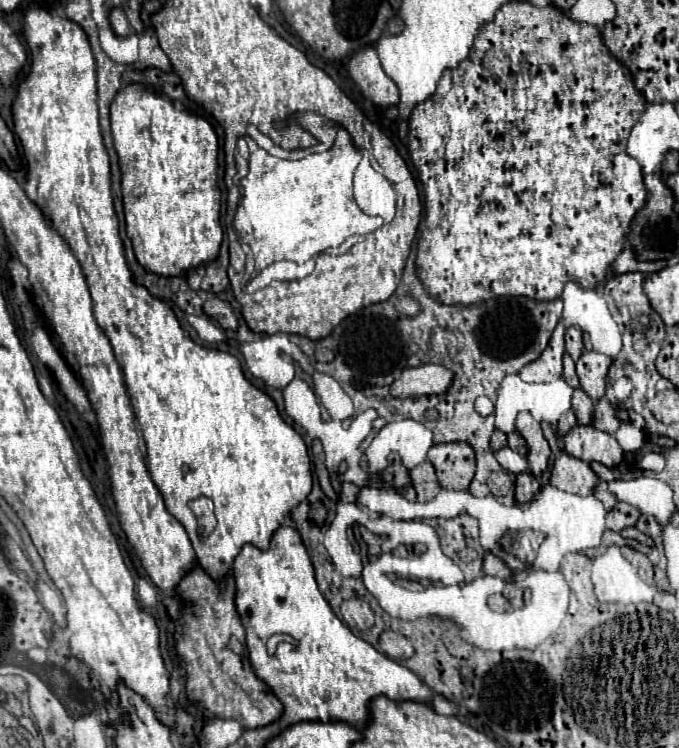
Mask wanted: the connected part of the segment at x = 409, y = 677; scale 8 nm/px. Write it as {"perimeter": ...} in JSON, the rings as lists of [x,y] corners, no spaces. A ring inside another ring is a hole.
{"perimeter":[[[279,526],[271,538],[271,546],[267,550],[257,550],[253,544],[245,544],[239,556],[233,562],[233,578],[237,584],[235,604],[241,616],[241,622],[247,632],[247,650],[249,660],[253,654],[253,670],[255,674],[275,692],[275,696],[283,702],[285,712],[279,720],[289,728],[301,720],[321,720],[321,722],[345,722],[363,732],[371,722],[369,704],[377,696],[387,696],[393,702],[423,702],[431,704],[433,690],[409,668],[397,664],[395,660],[387,658],[385,654],[377,652],[369,642],[357,638],[331,610],[327,600],[323,598],[321,590],[315,582],[315,570],[307,548],[301,542],[301,536],[291,526]],[[273,634],[289,634],[293,636],[299,646],[293,648],[291,644],[279,644],[277,654],[269,656],[265,642]]]}

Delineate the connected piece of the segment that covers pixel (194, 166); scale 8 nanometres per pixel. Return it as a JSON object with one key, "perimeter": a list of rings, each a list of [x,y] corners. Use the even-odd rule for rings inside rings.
{"perimeter":[[[129,84],[127,88],[123,88],[115,100],[111,103],[111,134],[113,142],[115,142],[115,150],[119,154],[119,166],[121,166],[121,188],[123,188],[123,208],[125,208],[125,224],[127,224],[127,234],[131,236],[133,242],[133,250],[135,256],[139,260],[139,264],[143,264],[145,270],[161,274],[161,276],[179,276],[181,272],[189,270],[189,268],[197,268],[205,262],[211,262],[217,258],[219,252],[219,244],[223,238],[223,230],[221,230],[221,222],[219,222],[219,208],[221,208],[221,194],[217,188],[217,134],[211,128],[211,124],[195,114],[189,112],[179,112],[175,110],[173,102],[167,100],[161,94],[155,94],[153,90],[149,90],[147,86],[141,84]]]}

